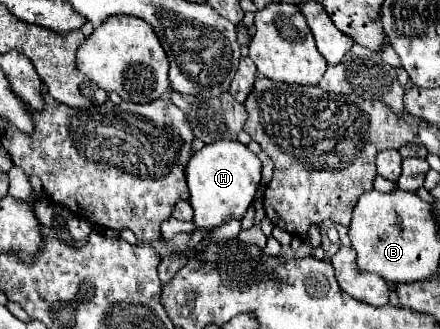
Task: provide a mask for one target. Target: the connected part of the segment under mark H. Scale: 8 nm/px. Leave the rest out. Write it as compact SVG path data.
M220 139L192 153L186 165L186 183L190 189L190 205L194 207L196 227L212 229L224 225L230 219L242 219L254 199L256 187L260 183L260 171L260 159L240 141Z

